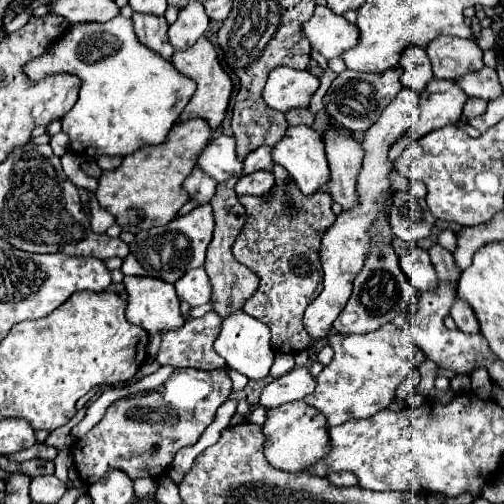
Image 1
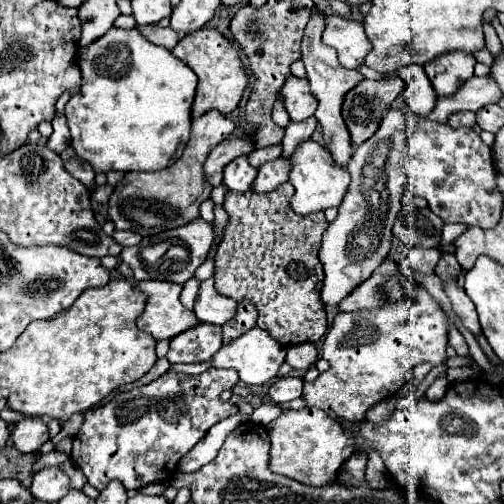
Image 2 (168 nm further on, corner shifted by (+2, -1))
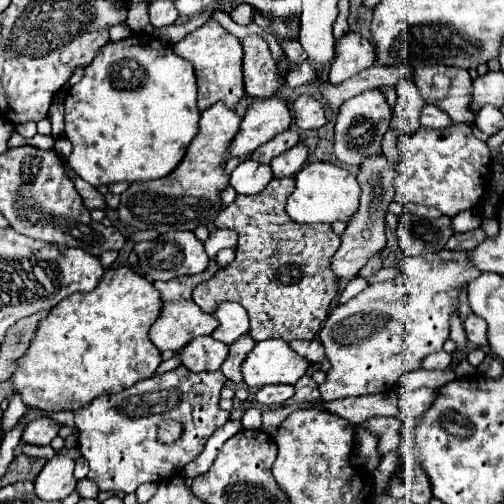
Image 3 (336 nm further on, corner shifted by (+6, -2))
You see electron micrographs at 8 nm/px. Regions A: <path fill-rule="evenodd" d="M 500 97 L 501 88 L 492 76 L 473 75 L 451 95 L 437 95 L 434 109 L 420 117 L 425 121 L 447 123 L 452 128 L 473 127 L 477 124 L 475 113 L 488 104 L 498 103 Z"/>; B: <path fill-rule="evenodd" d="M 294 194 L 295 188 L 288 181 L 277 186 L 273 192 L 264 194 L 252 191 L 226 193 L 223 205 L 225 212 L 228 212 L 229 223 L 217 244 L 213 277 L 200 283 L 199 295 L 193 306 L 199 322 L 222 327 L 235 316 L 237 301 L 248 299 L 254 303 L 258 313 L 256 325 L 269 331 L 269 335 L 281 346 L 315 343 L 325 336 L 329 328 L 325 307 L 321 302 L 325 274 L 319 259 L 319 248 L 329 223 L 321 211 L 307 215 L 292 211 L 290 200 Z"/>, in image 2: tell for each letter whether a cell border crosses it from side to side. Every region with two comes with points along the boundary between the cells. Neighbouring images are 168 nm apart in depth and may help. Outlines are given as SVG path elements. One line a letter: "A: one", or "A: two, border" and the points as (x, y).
A: two, border (474, 113), (471, 110), (456, 111), (448, 118), (447, 122)
B: two, border (213, 277), (214, 286), (218, 292), (237, 300)

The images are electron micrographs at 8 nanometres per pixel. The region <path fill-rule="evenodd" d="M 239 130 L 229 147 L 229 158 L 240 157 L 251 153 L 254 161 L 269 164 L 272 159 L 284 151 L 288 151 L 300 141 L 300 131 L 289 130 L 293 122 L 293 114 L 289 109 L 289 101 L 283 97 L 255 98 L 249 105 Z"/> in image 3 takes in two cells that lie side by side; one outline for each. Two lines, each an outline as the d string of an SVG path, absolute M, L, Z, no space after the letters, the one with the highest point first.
M283 97L255 98L229 147L229 158L252 154L260 145L289 130L293 114Z
M283 131L283 133L275 135L275 137L272 137L272 139L269 139L269 141L266 141L263 145L260 145L258 149L252 152L251 157L259 163L269 164L274 157L297 145L301 136L302 133L300 133L300 131Z

